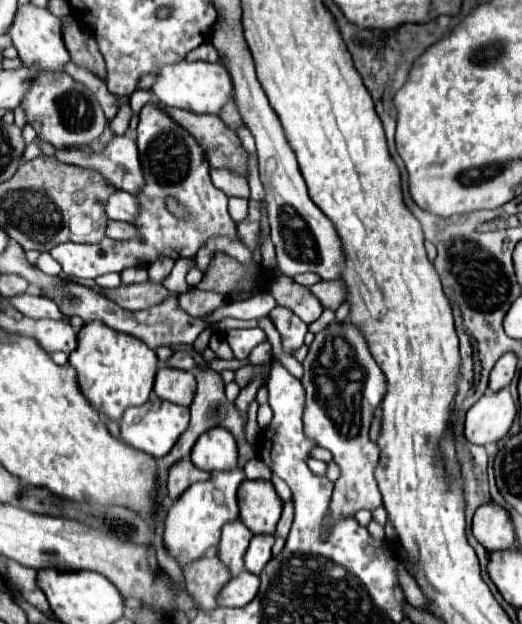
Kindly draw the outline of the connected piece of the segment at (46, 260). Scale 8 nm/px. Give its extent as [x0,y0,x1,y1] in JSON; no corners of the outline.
[37,253,61,275]

